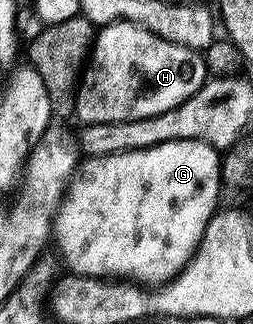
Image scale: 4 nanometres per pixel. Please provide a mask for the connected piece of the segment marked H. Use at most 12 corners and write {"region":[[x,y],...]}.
{"region":[[103,26],[76,91],[85,126],[162,115],[205,80],[197,50]]}

